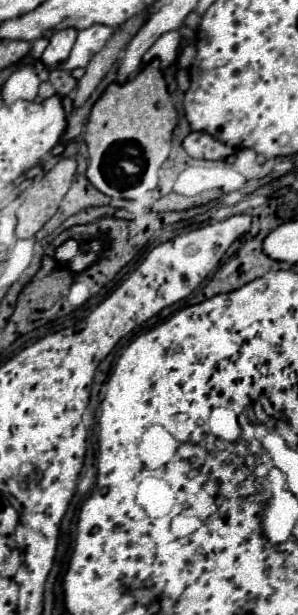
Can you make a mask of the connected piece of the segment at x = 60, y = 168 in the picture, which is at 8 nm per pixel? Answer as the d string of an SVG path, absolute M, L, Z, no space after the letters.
M62 158L44 178L28 192L26 200L16 212L16 236L32 238L60 208L62 198L66 196L72 178L76 172L74 158Z

